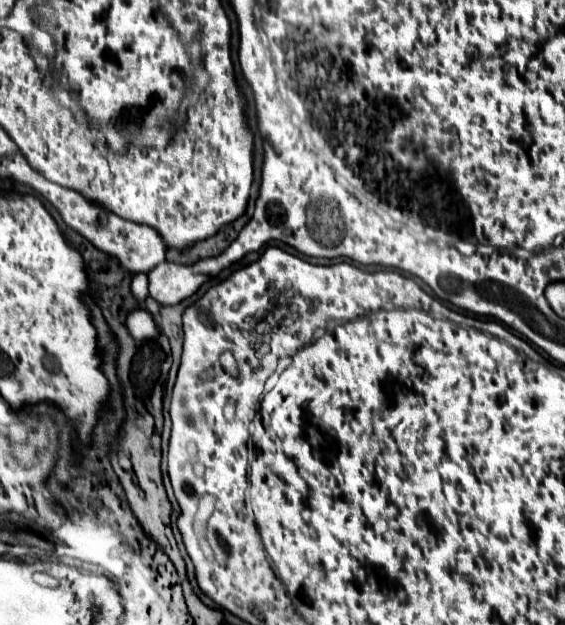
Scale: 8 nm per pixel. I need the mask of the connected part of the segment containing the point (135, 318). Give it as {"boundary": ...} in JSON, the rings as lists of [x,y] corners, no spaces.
{"boundary":[[[137,309],[133,311],[129,317],[127,317],[127,327],[129,327],[129,333],[135,337],[135,339],[147,339],[147,337],[155,337],[157,333],[157,327],[153,323],[153,317],[143,311],[143,309]]]}

